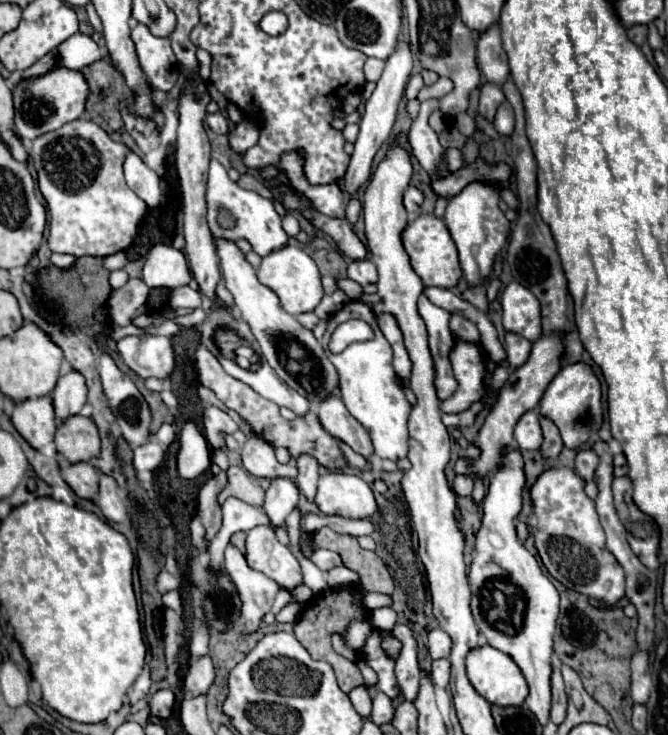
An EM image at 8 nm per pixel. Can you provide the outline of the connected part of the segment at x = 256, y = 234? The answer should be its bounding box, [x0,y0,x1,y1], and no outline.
[206,160,288,256]

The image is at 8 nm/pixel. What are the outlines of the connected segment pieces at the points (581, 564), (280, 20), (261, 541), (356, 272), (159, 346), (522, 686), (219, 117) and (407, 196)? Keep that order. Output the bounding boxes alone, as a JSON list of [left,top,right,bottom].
[[530,466,624,604],[260,11,288,36],[246,526,302,590],[348,258,378,286],[116,336,174,378],[466,644,528,706],[206,112,228,134],[404,186,424,214]]

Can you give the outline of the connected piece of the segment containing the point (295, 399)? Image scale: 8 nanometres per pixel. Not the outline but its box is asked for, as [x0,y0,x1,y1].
[220,358,310,416]

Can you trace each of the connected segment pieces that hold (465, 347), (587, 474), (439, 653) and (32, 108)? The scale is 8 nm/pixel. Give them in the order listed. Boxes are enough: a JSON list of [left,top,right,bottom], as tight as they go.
[[440,340,486,414],[576,448,598,482],[428,628,452,658],[12,70,88,140]]

